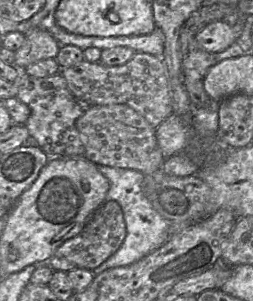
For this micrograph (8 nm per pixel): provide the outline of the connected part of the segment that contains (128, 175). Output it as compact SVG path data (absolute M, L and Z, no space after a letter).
M97 165L98 170L110 183L106 201L114 200L121 206L125 225L126 236L119 249L102 264L92 270L94 277L105 270L132 264L165 244L169 237L170 222L162 217L151 205L143 191L145 176L133 169Z

